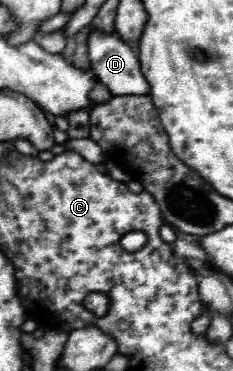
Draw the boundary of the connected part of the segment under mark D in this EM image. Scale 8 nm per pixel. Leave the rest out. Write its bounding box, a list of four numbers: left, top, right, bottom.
[89,30,149,96]

